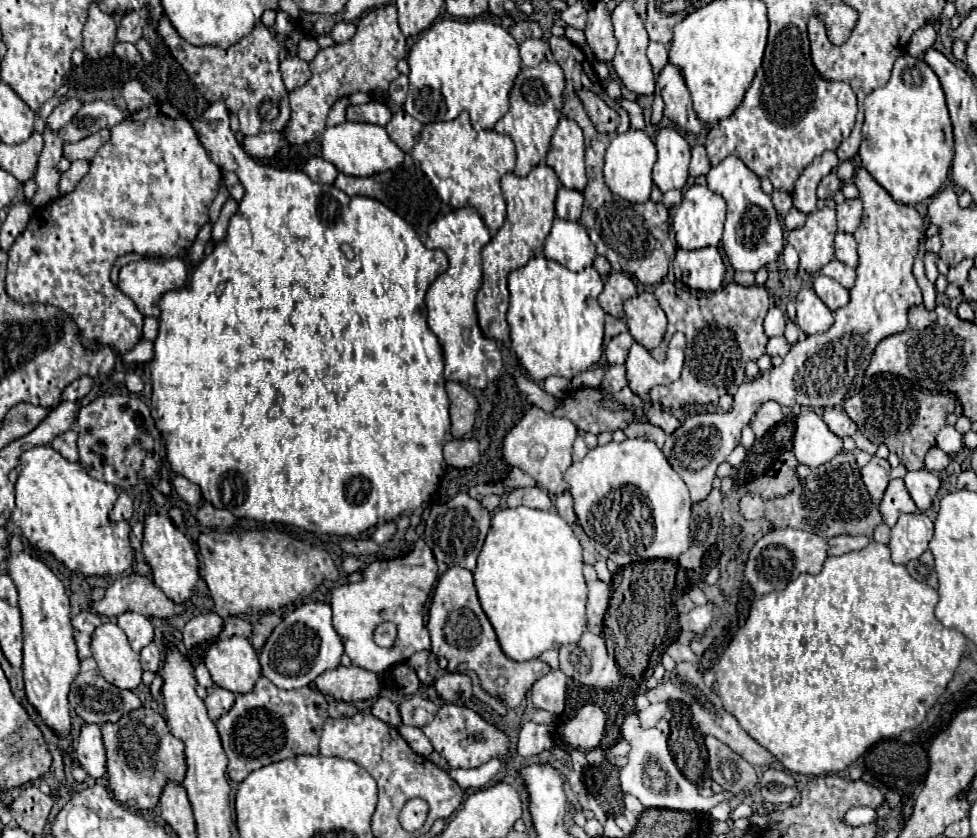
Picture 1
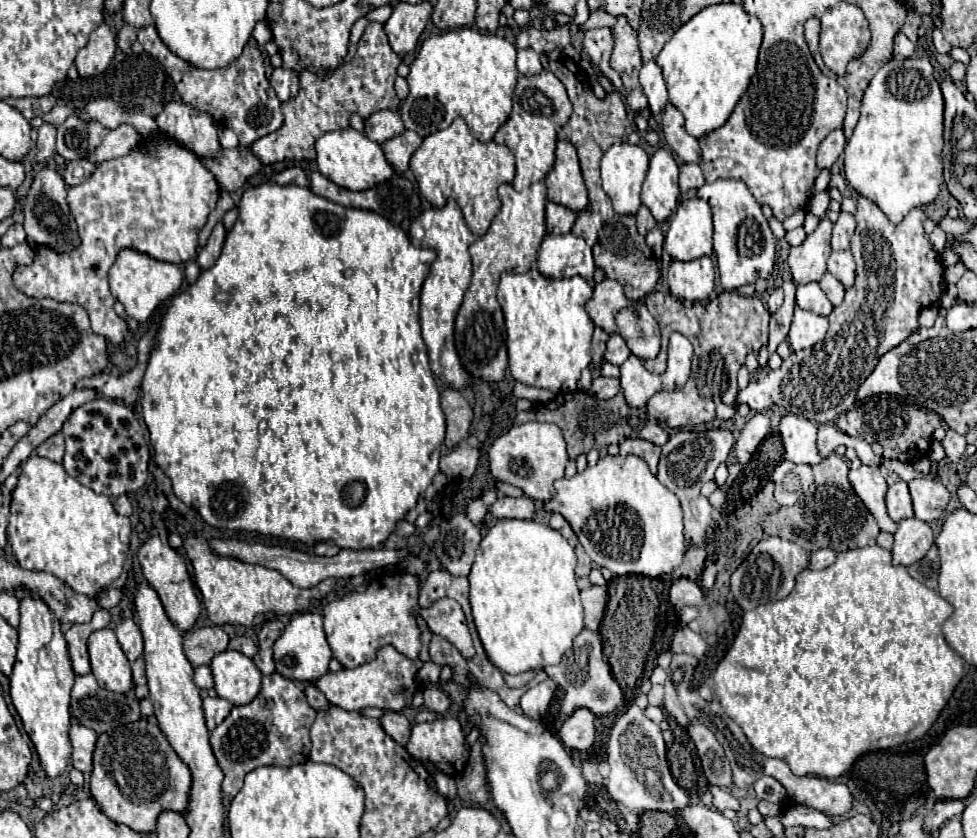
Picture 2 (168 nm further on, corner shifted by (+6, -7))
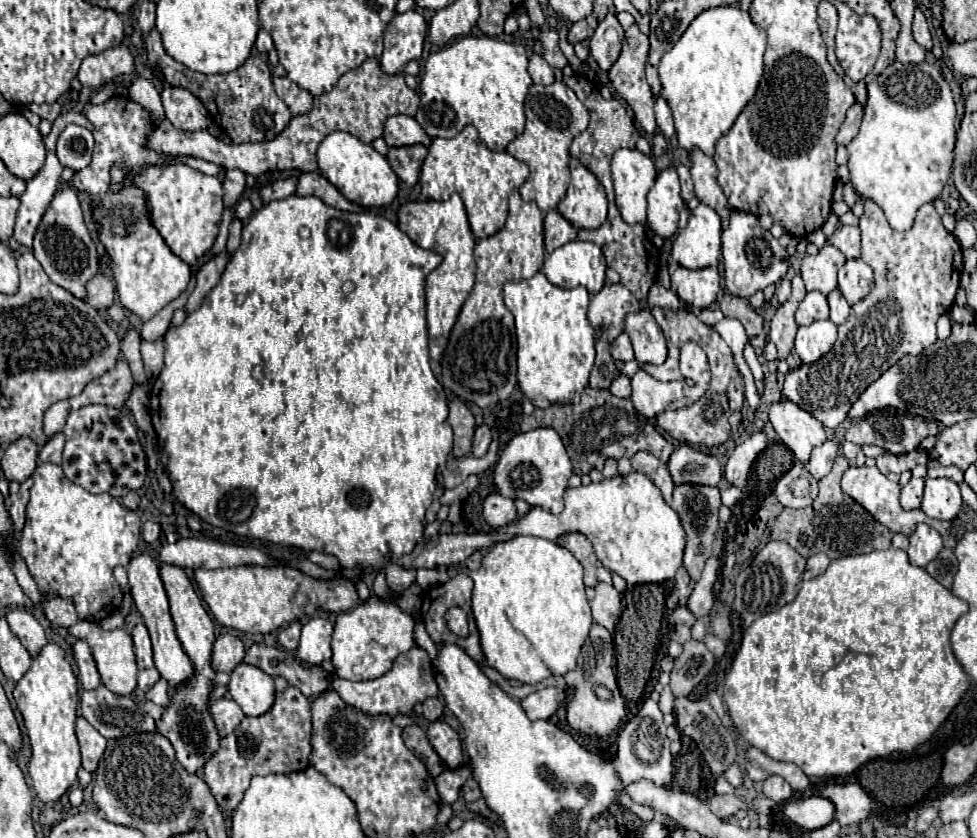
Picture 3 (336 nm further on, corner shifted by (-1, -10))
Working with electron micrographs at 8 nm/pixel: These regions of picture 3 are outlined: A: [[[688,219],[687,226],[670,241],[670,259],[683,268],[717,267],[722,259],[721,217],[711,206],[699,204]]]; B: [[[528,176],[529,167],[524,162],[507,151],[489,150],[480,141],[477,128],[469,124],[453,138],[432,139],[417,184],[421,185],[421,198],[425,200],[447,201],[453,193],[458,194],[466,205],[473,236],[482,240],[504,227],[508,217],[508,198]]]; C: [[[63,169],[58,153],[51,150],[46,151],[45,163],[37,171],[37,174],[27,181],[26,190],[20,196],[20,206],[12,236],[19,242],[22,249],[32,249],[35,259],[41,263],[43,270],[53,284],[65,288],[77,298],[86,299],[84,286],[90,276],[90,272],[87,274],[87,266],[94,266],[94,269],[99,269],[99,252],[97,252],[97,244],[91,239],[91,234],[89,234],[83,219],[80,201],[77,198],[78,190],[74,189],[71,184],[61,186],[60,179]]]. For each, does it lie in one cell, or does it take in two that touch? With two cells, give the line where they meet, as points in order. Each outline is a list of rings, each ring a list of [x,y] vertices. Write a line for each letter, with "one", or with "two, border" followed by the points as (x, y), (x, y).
A: one
B: one
C: two, border (61, 186), (52, 195), (51, 201), (38, 221), (31, 242), (32, 248)

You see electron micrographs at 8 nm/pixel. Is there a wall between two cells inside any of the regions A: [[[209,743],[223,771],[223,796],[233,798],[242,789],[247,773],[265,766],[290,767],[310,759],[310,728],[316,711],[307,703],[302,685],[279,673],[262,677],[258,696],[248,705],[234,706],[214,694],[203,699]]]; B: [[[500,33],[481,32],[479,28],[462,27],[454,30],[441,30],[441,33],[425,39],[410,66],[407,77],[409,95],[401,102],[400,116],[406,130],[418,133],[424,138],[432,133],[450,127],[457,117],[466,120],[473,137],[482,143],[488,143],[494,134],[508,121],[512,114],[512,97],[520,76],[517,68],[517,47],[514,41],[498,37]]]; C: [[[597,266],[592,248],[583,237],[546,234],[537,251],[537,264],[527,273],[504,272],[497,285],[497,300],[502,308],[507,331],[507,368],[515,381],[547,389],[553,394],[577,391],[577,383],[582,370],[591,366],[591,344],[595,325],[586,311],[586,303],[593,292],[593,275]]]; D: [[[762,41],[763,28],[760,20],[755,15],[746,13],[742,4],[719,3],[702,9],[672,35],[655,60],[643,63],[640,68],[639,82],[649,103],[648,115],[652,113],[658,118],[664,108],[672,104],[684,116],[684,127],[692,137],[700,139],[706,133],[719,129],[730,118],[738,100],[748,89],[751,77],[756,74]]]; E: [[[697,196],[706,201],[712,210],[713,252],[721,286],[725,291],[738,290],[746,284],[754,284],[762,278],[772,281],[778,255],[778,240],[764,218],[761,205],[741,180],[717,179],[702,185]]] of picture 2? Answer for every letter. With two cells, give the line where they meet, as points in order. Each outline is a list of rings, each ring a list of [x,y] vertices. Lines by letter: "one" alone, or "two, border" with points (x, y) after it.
A: two, border (235, 706), (223, 719), (209, 732)
B: one
C: two, border (536, 266), (542, 274), (551, 278), (559, 279), (579, 275), (585, 278), (592, 286)
D: two, border (655, 60), (664, 80), (669, 103)
E: one

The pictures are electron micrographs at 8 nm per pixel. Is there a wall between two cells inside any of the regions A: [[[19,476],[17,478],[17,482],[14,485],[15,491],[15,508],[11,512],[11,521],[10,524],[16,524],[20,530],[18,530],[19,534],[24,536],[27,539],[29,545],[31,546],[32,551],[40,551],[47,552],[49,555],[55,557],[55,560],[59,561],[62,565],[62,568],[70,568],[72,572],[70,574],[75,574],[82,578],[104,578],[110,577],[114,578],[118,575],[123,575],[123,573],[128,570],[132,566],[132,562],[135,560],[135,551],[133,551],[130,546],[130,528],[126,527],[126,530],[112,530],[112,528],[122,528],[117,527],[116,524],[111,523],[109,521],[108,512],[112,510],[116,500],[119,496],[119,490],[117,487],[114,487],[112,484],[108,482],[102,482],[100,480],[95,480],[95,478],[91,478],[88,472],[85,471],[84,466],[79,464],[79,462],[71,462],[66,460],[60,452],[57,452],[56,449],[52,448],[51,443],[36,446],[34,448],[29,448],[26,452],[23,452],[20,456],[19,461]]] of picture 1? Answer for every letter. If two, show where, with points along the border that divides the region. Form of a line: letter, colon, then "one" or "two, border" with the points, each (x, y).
A: one

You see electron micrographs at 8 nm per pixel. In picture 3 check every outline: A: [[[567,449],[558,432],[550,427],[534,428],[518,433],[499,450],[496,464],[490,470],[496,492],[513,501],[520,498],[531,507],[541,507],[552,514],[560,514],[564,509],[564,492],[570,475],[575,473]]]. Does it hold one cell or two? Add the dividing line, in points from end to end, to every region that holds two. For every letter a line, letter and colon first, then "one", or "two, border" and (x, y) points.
A: one

